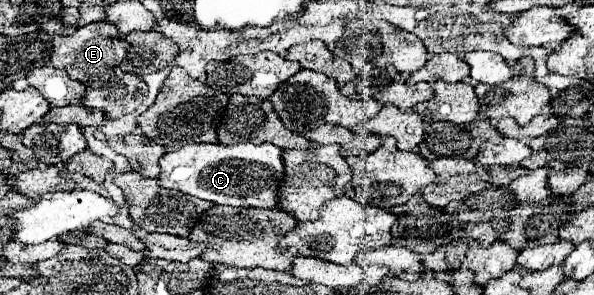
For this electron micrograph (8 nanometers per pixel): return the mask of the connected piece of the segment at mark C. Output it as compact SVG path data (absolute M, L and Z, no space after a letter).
M187 144L173 152L167 152L161 162L159 184L167 190L179 190L189 196L207 200L221 206L251 206L251 208L275 208L279 182L283 178L281 152L273 144Z

